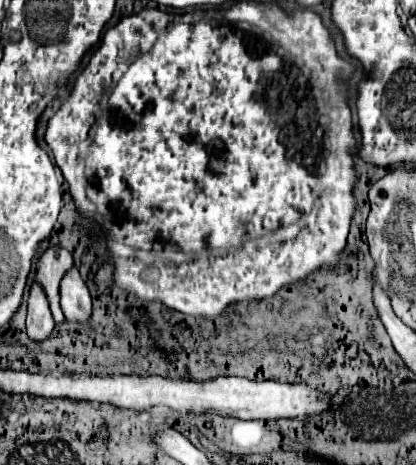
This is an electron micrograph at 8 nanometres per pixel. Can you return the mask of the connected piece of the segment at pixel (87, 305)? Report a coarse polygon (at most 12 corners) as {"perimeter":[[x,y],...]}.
{"perimeter":[[76,269],[62,279],[66,321],[92,321],[92,299]]}

